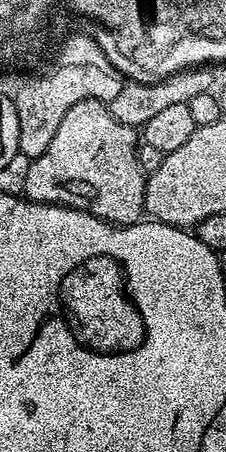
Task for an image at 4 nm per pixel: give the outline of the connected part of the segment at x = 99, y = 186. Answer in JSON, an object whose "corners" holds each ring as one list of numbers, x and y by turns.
{"corners":[[86,99,82,103,74,103,74,107,70,107,70,111,66,111,62,123,58,123,58,131,54,131,54,139,50,139,50,147,46,147,46,151,42,155,31,158,29,163,29,171,26,176,23,196,29,201,41,201,47,205,69,205,72,209,81,209,90,215,94,215,103,221,109,221,111,225,135,225,137,221,145,216,144,211,144,182,146,174,144,168,140,165,138,159,138,133,135,128,126,123,118,123,118,119,114,119,111,108,103,101,95,101,94,99]]}

